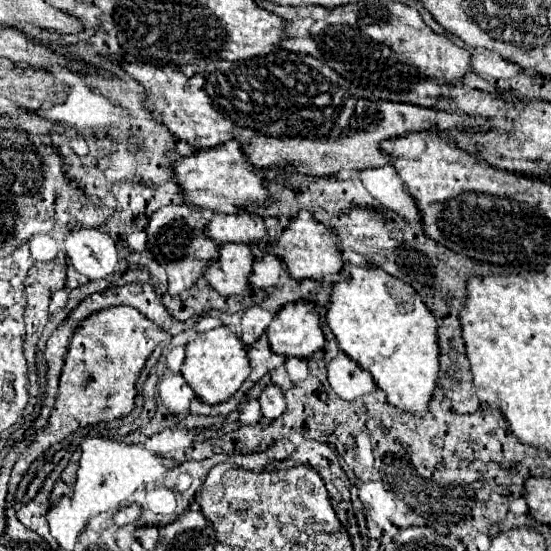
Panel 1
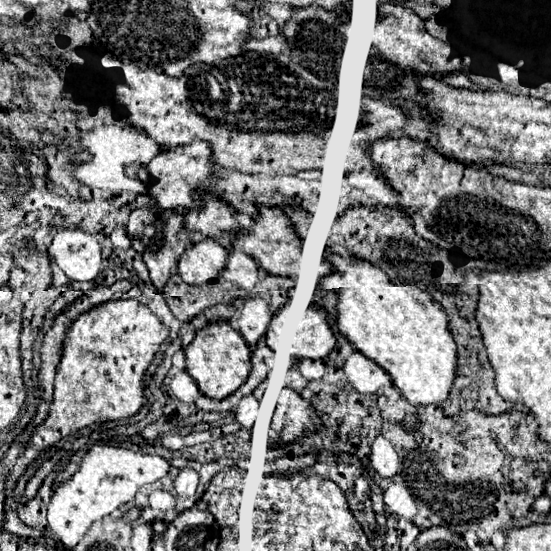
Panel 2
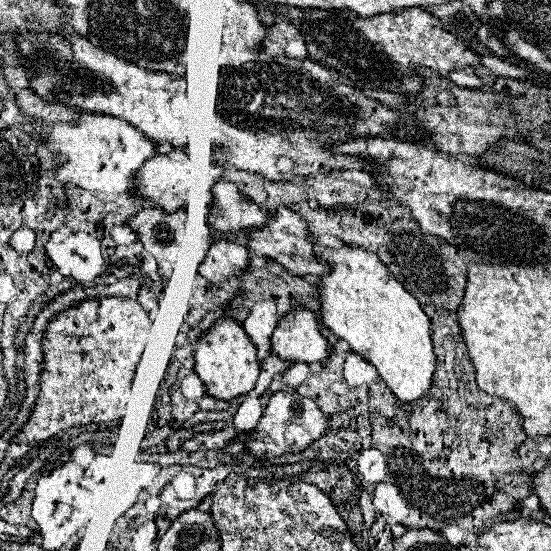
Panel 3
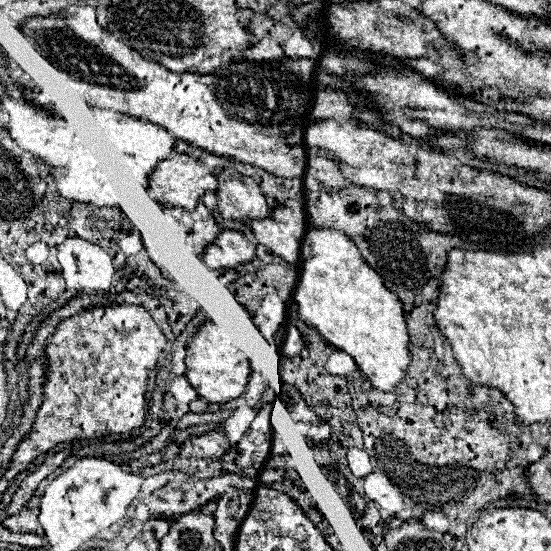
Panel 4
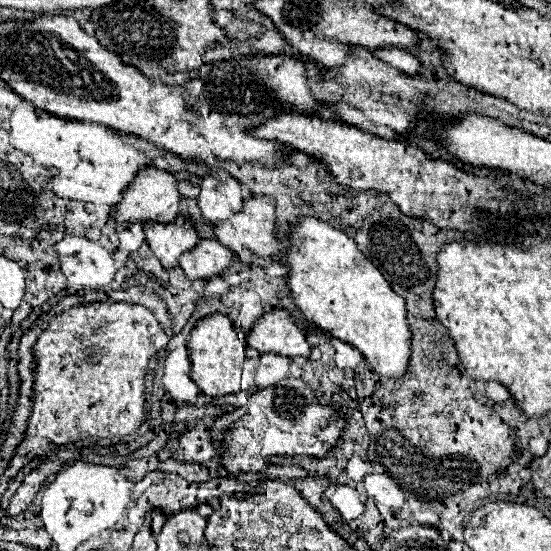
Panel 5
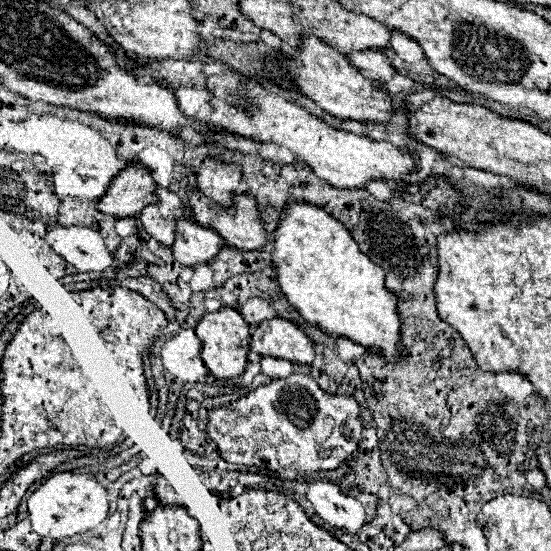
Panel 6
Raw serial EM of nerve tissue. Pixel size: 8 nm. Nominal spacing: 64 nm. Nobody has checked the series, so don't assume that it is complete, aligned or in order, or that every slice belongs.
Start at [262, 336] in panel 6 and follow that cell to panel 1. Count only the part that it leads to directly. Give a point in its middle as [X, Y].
[296, 332]

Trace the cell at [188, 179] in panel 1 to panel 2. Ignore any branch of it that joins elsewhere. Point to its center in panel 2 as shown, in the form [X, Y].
[172, 177]

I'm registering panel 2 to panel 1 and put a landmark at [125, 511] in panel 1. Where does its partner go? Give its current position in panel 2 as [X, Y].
[130, 510]

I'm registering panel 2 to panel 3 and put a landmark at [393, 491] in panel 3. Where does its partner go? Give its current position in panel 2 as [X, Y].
[405, 491]

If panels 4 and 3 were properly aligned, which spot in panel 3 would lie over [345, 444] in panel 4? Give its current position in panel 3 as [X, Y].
[358, 452]

